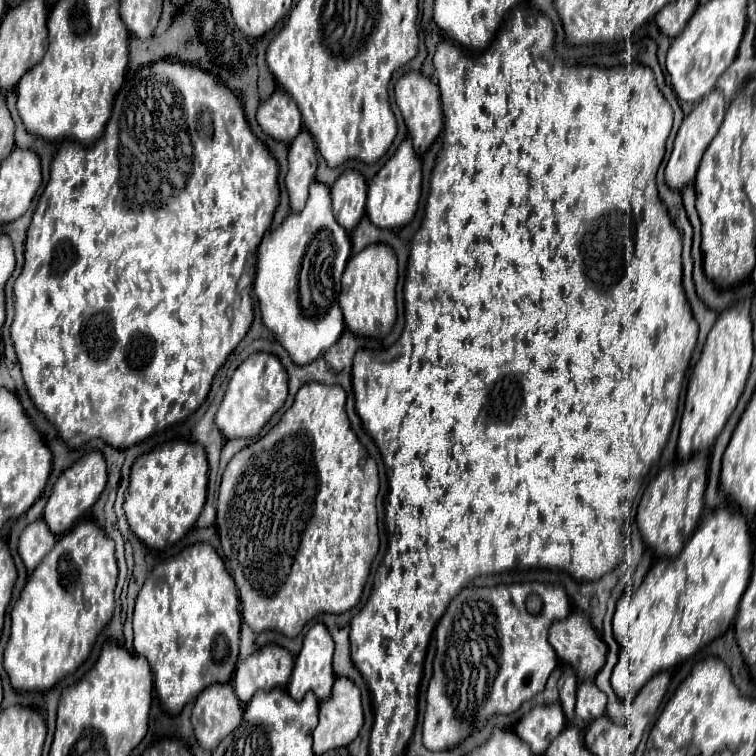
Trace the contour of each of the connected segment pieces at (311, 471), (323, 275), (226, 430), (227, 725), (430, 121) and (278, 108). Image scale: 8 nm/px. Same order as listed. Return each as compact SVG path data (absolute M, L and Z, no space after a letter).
M309 382L299 388L293 406L283 414L277 426L273 426L261 440L247 446L245 450L237 452L225 468L221 488L219 488L219 502L217 502L217 528L225 556L231 562L231 574L237 584L237 592L241 598L243 620L251 626L253 632L275 630L287 638L295 638L303 626L319 612L341 614L351 610L363 592L365 580L371 570L371 562L379 550L379 536L377 536L377 514L375 514L375 496L379 492L379 478L377 478L377 464L371 460L367 450L357 440L355 432L351 430L347 412L345 412L345 390L341 386L327 386L321 382Z
M313 182L309 188L305 210L301 214L289 214L259 246L255 294L259 298L263 324L277 336L291 360L299 366L311 364L327 352L345 330L337 298L349 256L351 238L333 218L329 188L321 182Z
M267 352L251 354L233 372L225 396L221 400L221 406L215 414L215 424L227 440L253 438L263 430L263 426L271 420L271 416L285 404L285 398L287 398L287 372L281 366L279 358Z
M231 684L207 686L193 706L193 728L201 748L215 750L219 742L231 734L243 718L243 706Z
M409 72L395 82L395 102L403 114L405 126L409 130L409 136L413 140L417 154L419 156L425 154L443 128L443 110L441 110L437 86L429 78L425 78L421 72Z
M275 90L271 98L261 102L257 122L267 136L279 142L291 142L303 128L297 102L285 90Z

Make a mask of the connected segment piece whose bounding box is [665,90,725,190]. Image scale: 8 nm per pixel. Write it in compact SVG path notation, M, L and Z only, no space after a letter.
M711 90L711 92L691 110L691 114L685 116L685 120L683 120L679 132L677 132L671 158L669 158L667 168L665 168L665 182L667 182L669 188L673 188L673 190L683 190L685 186L689 186L689 184L695 180L695 174L697 174L701 156L703 156L705 148L709 146L709 142L713 140L713 136L717 134L717 130L719 130L723 118L725 118L725 98L723 98L723 94L721 94L719 90Z

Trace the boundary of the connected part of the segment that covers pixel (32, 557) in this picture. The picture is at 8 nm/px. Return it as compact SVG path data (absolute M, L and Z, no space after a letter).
M35 520L23 530L19 538L19 556L29 574L37 568L37 564L45 558L45 554L55 546L55 542L57 542L57 536L49 532L49 528L45 526L45 520Z

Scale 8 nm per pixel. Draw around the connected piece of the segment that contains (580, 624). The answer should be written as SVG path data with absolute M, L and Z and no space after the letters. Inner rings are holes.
M579 610L569 614L565 622L553 622L549 642L557 656L573 668L581 682L593 680L605 664L607 646L593 630L589 616Z

